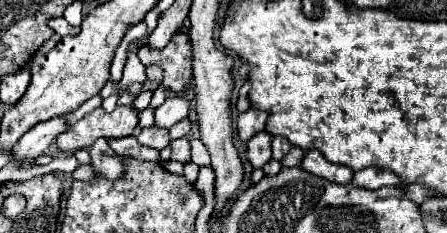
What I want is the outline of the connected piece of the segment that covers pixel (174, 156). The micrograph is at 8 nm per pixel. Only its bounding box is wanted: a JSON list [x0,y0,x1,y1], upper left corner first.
[169,136,191,164]

